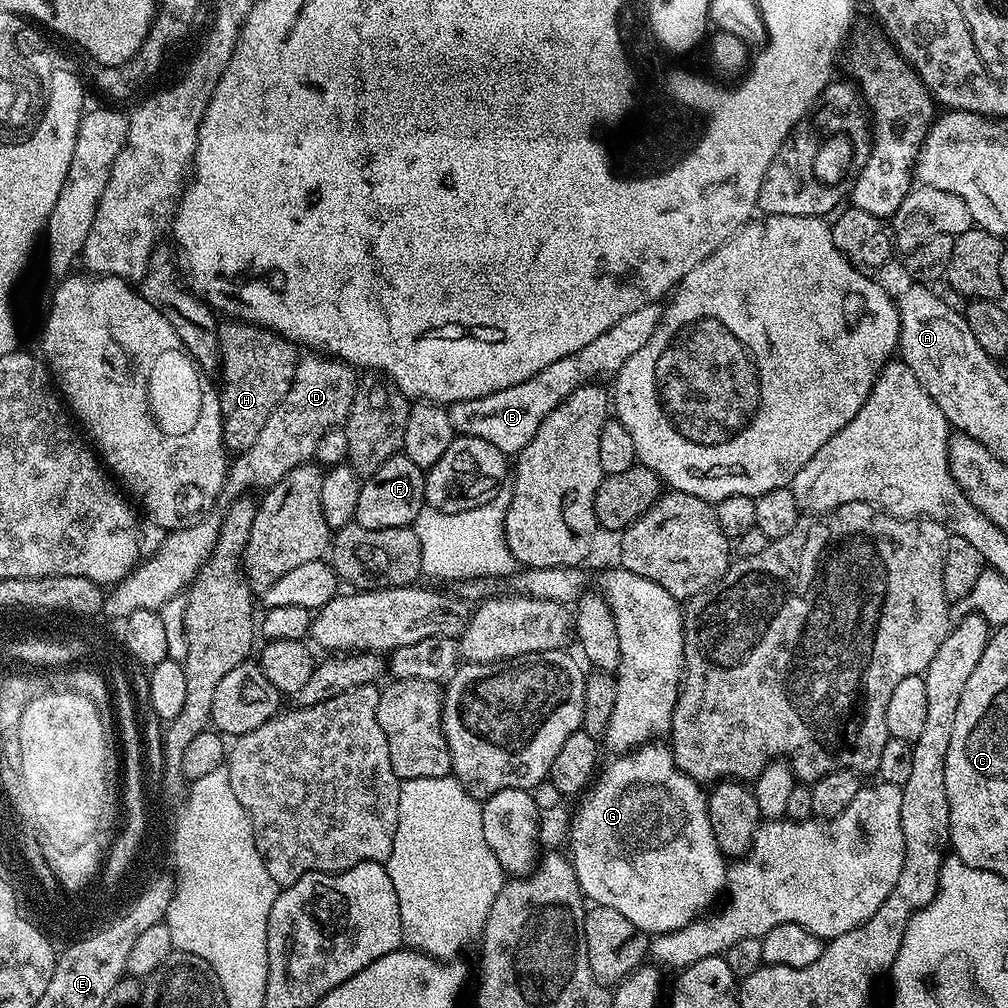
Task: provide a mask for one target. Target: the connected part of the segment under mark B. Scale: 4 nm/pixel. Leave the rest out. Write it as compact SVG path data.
M659 303L647 304L642 310L634 310L626 318L622 318L606 334L598 334L590 346L582 346L574 354L566 358L558 358L546 370L526 378L526 382L518 382L518 386L506 386L506 390L498 390L494 394L486 394L482 398L460 400L457 404L447 405L448 417L453 429L461 436L473 436L490 442L490 446L498 446L505 454L521 452L534 438L538 426L567 396L583 384L603 381L603 376L615 377L622 366L635 352L642 350L646 342L650 342L650 334L660 324L662 308Z

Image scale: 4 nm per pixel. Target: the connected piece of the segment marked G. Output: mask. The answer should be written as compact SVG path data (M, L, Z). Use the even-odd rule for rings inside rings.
M664 742L641 744L640 747L634 748L630 752L617 755L612 759L614 761L606 765L605 768L603 765L602 771L595 777L594 783L587 789L586 795L579 801L581 804L577 806L576 813L572 816L572 829L568 832L569 849L567 848L567 851L570 853L572 865L574 866L574 874L580 883L581 893L593 905L601 904L602 906L610 906L610 910L618 910L618 914L630 918L630 922L634 922L634 926L638 926L638 930L649 934L676 932L679 928L685 928L688 924L692 923L701 914L707 913L713 907L711 904L716 899L718 899L717 901L721 899L728 882L729 870L726 857L721 852L718 842L714 838L714 830L710 830L708 798L705 789L700 789L703 787L697 781L691 780L676 765L672 757L671 747L667 743L660 743Z

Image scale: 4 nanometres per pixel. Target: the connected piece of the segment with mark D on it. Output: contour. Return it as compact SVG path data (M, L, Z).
M320 354L304 355L297 359L296 377L290 390L286 390L286 398L274 406L254 446L239 453L231 461L226 481L229 497L239 498L252 490L248 488L273 488L290 470L309 463L315 457L318 438L322 438L322 434L343 425L348 419L358 383L357 369Z

